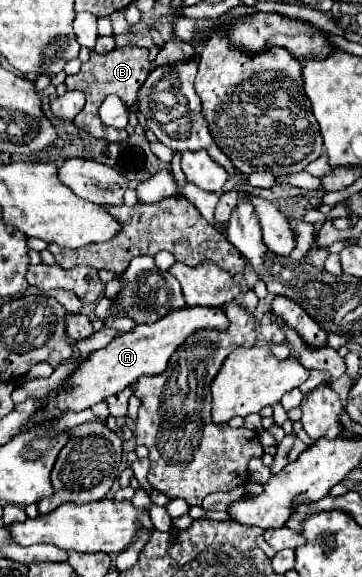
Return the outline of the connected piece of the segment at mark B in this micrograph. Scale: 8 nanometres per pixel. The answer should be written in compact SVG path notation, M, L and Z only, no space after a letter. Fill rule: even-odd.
M126 45L126 47L116 47L106 55L98 55L98 53L90 53L90 59L86 63L82 63L82 69L78 75L70 75L66 79L68 89L82 89L86 91L86 105L84 109L74 117L74 123L82 129L86 129L90 135L98 137L98 139L108 139L108 141L122 141L126 139L126 131L124 129L114 129L114 127L106 127L100 117L98 117L98 107L100 103L108 97L108 95L118 95L124 103L132 105L136 103L136 91L138 87L146 81L148 73L150 73L150 51L144 47L134 47L134 45Z

